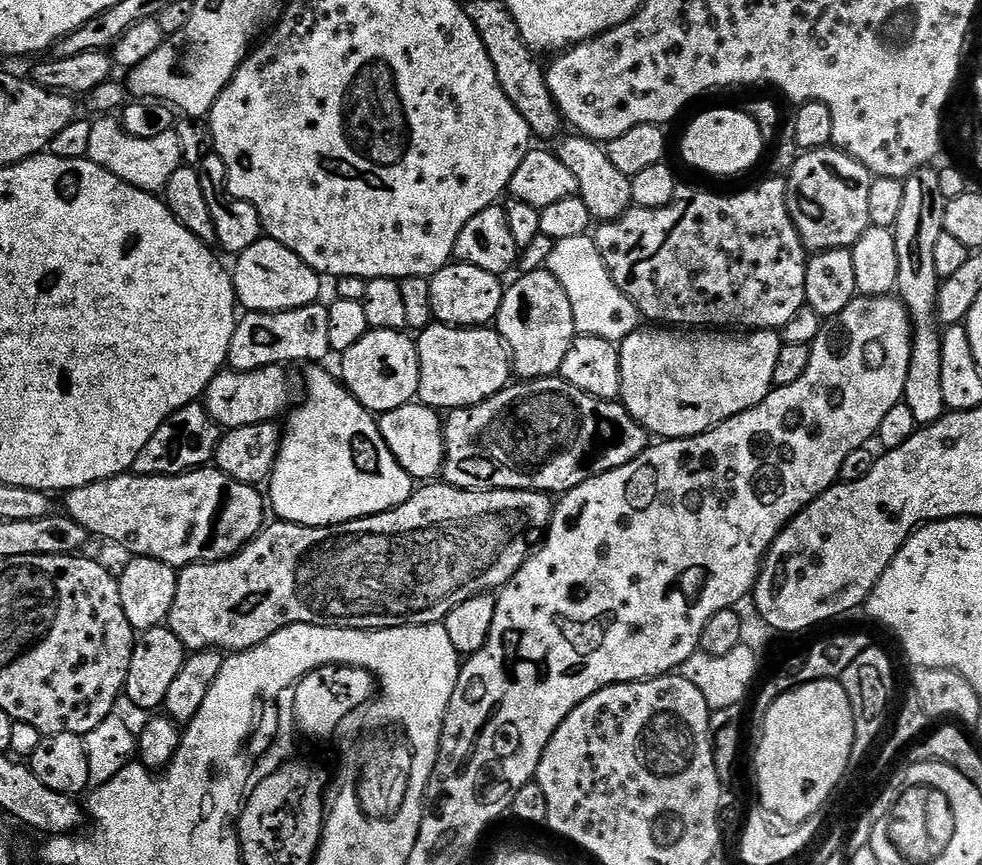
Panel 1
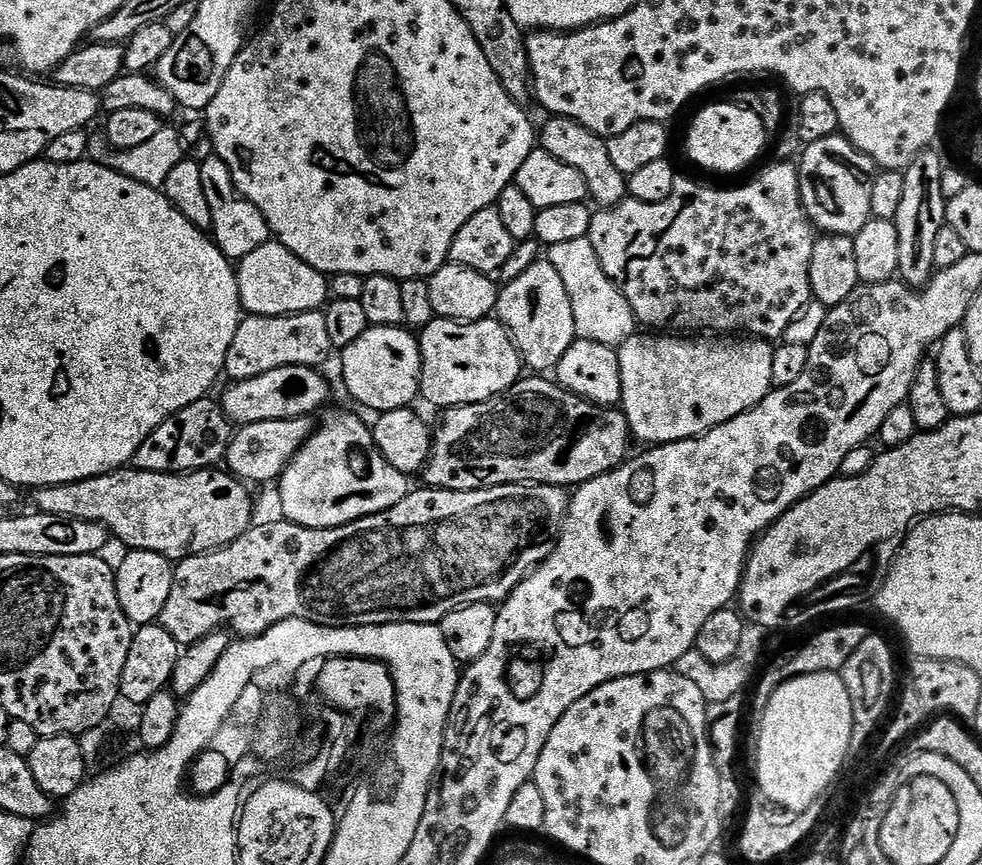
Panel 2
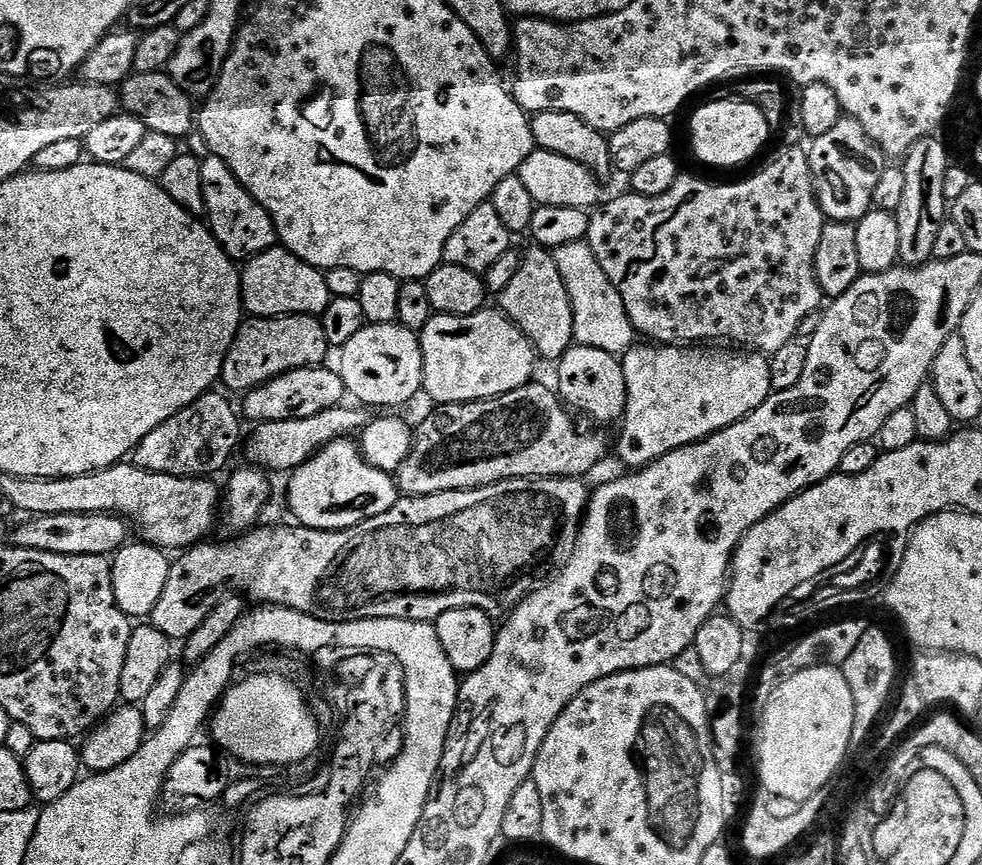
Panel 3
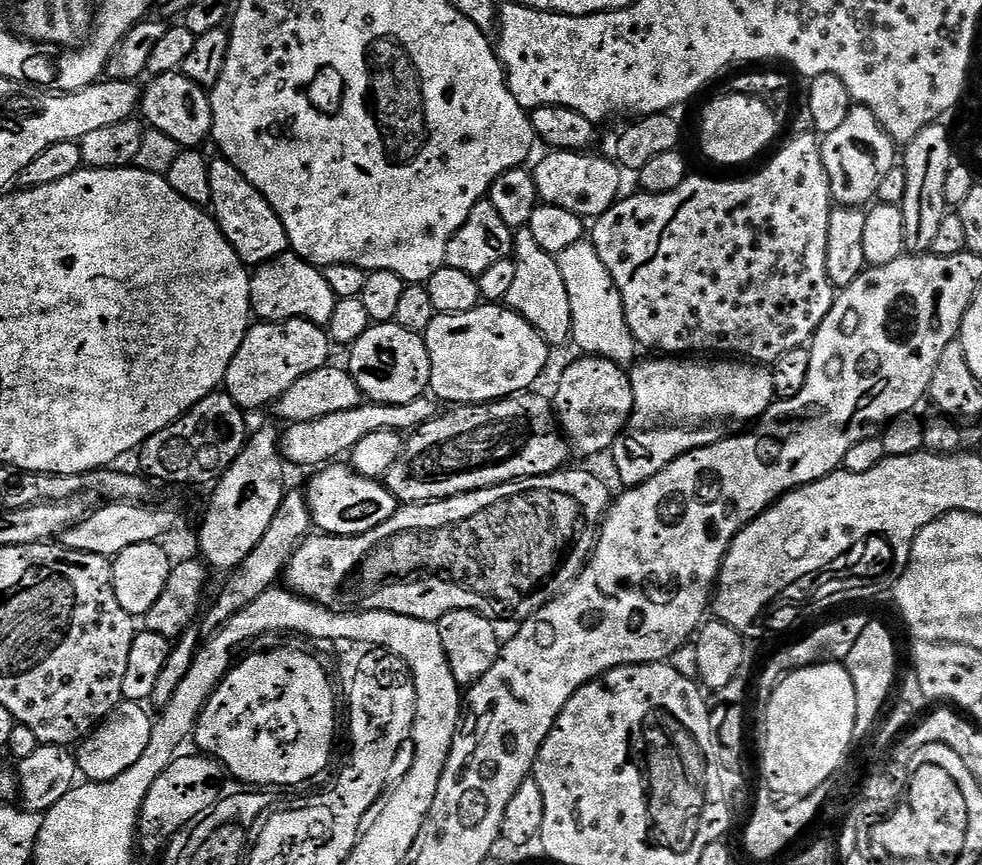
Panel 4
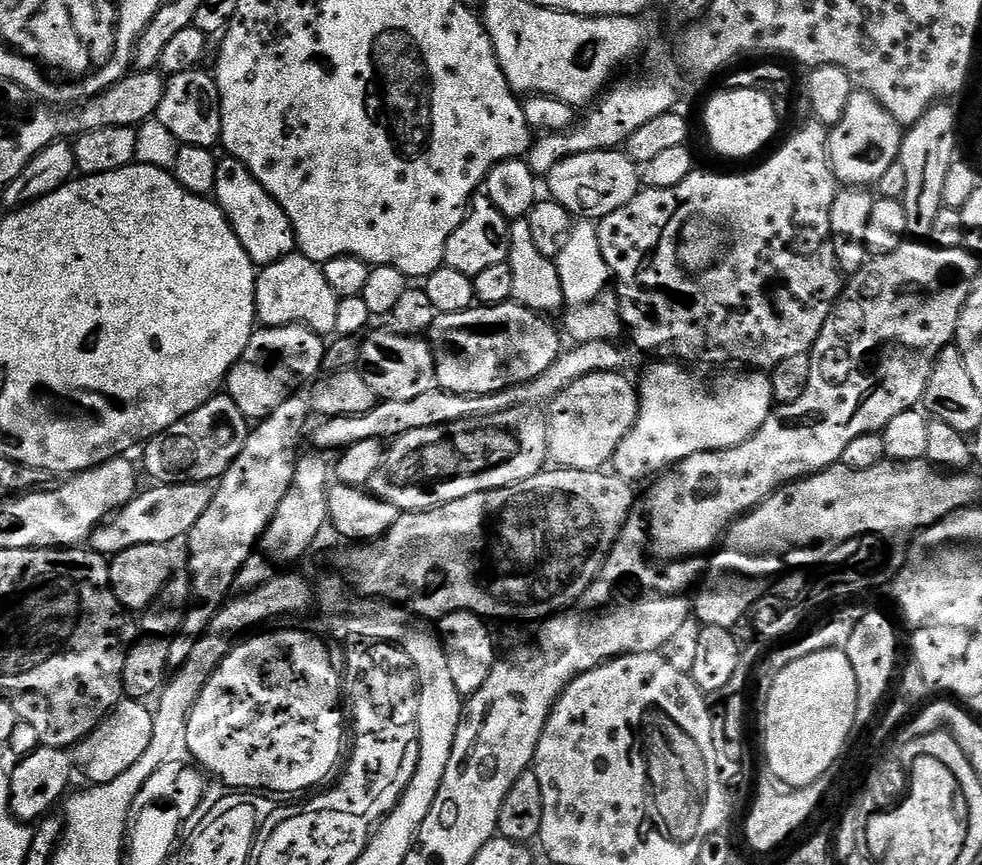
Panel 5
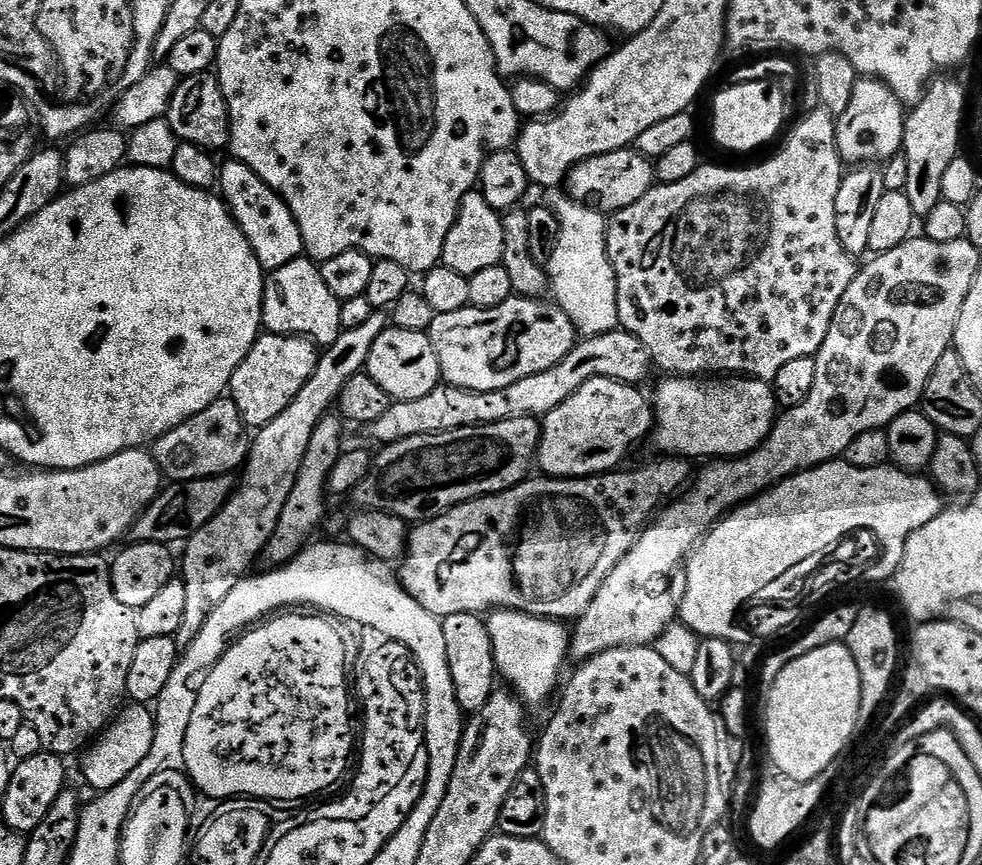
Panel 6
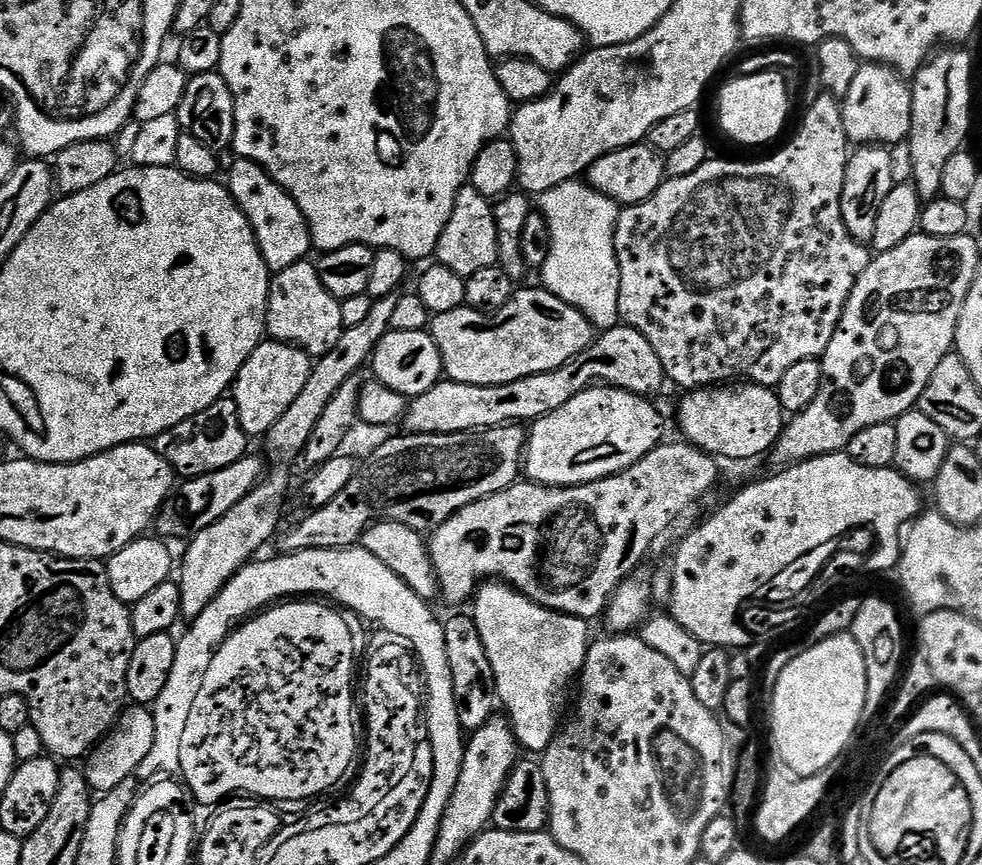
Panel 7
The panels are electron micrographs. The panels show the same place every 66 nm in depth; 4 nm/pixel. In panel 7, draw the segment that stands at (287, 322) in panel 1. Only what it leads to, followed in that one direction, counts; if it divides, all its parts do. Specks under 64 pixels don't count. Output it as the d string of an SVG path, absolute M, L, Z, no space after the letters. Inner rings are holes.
M271 338L265 339L246 358L242 370L236 375L236 383L230 389L231 399L235 400L238 406L238 418L242 422L242 430L247 432L249 437L263 437L290 410L290 402L302 394L302 386L312 373L314 360L308 353L294 344L285 344Z

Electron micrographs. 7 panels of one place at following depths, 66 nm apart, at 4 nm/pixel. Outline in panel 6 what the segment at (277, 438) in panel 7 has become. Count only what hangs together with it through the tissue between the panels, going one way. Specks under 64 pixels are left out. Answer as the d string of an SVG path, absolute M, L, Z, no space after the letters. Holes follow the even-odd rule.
M374 310L362 326L345 328L340 336L319 353L314 374L298 390L294 402L274 418L264 428L251 437L248 459L242 465L244 477L238 480L230 499L220 508L220 512L202 530L194 533L183 545L184 564L182 560L182 579L185 593L185 607L182 612L181 625L173 636L177 649L183 650L200 636L206 618L222 602L223 598L238 582L249 575L248 568L257 563L260 552L266 546L290 490L298 478L302 458L306 458L306 446L310 446L310 434L314 426L324 416L329 415L328 408L337 401L341 389L350 378L365 371L370 354L370 346L389 327L390 316L387 311Z

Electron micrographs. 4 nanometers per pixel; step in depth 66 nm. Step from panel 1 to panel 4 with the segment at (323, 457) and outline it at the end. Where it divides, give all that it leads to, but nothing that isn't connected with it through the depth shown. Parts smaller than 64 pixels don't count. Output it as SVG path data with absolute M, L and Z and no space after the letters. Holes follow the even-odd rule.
M329 463L321 467L315 475L317 476L306 487L306 495L312 511L312 523L321 533L330 536L366 534L366 530L382 526L386 518L396 513L398 502L388 485L358 474L347 463Z

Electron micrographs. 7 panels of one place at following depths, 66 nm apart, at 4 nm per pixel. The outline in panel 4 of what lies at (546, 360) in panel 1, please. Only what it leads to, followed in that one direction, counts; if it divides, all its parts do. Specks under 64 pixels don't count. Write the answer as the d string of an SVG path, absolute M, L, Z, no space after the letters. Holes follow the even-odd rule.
M527 228L519 229L514 236L514 286L510 286L510 294L506 294L503 303L512 308L549 345L568 344L572 335L572 315L570 314L570 294L566 294L566 282L562 282L562 270L560 261L553 253L542 250Z

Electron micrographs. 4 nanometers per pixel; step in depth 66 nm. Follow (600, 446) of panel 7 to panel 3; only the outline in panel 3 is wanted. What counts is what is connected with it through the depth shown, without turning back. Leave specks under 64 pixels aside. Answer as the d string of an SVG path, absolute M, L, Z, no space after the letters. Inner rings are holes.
M576 344L560 357L558 367L560 367L556 372L556 380L560 383L558 395L569 409L577 413L585 412L590 419L597 420L600 424L615 425L623 417L628 395L621 357L606 354L606 350L594 350L594 346Z

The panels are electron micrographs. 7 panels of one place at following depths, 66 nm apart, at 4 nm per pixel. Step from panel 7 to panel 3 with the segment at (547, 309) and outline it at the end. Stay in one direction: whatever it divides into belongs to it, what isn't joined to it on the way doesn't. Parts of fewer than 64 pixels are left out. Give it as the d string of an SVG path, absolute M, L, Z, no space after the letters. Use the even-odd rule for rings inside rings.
M481 310L470 314L469 316L441 316L439 314L433 315L432 321L419 332L420 349L422 350L422 362L424 363L424 387L423 391L428 392L428 396L433 401L433 405L439 406L442 404L468 404L472 400L489 400L495 396L506 394L510 390L518 390L522 386L526 386L533 379L532 376L536 372L536 360L538 361L538 353L532 344L526 338L526 334L514 321L508 319L503 312L499 310Z

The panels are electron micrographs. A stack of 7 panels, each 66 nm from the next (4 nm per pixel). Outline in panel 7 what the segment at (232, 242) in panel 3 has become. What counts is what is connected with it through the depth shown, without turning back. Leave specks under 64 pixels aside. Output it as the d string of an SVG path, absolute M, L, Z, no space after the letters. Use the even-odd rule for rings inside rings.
M239 158L233 161L228 168L226 187L242 214L246 214L269 273L275 274L286 270L286 266L294 266L300 260L308 260L308 252L313 251L312 236L290 194L286 194L286 190L282 190L282 186L278 186L278 182L274 182L274 178L270 178L262 166Z

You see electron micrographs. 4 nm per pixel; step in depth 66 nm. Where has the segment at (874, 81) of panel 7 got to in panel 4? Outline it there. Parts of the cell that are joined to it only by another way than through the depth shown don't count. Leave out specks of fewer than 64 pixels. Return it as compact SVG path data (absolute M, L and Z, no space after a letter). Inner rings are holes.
M853 106L834 134L823 137L820 153L826 166L832 199L837 205L846 208L858 208L875 201L883 176L898 164L896 141L890 138L890 134L886 134L878 118L874 118L868 108L859 106Z

